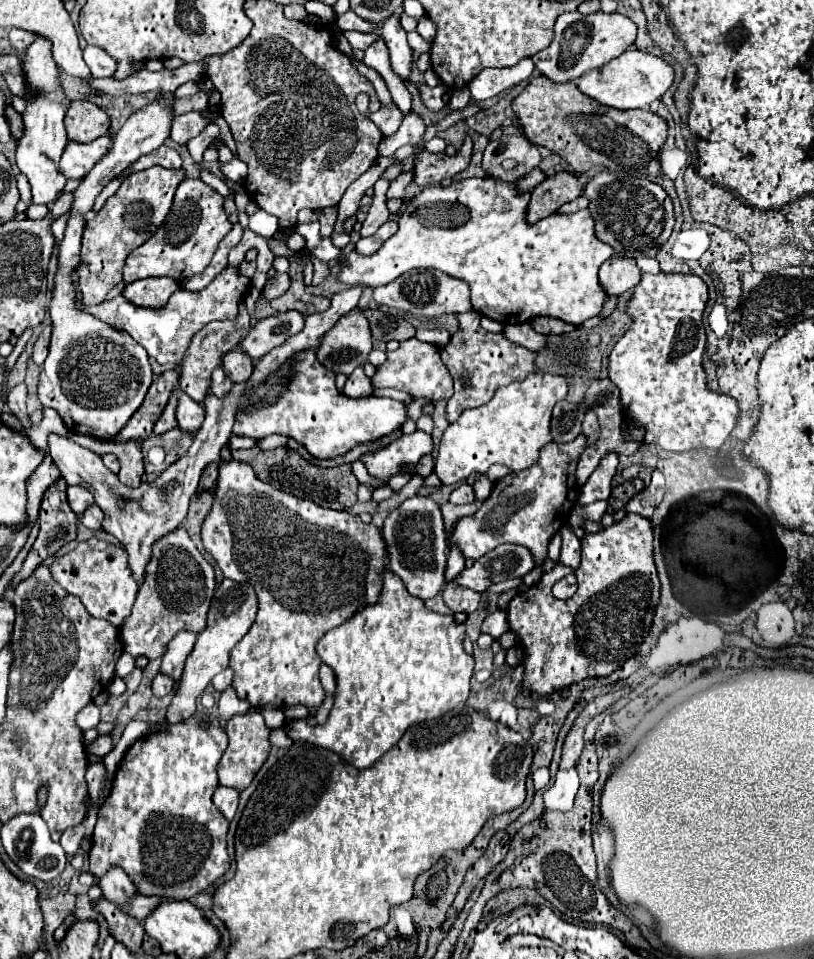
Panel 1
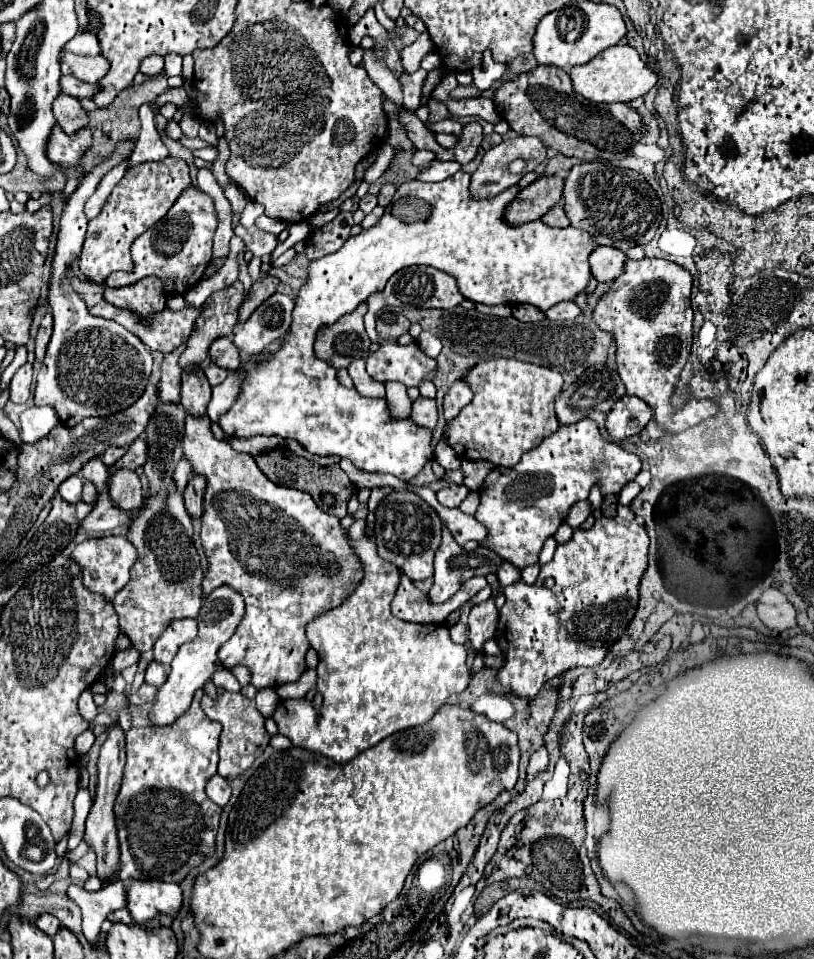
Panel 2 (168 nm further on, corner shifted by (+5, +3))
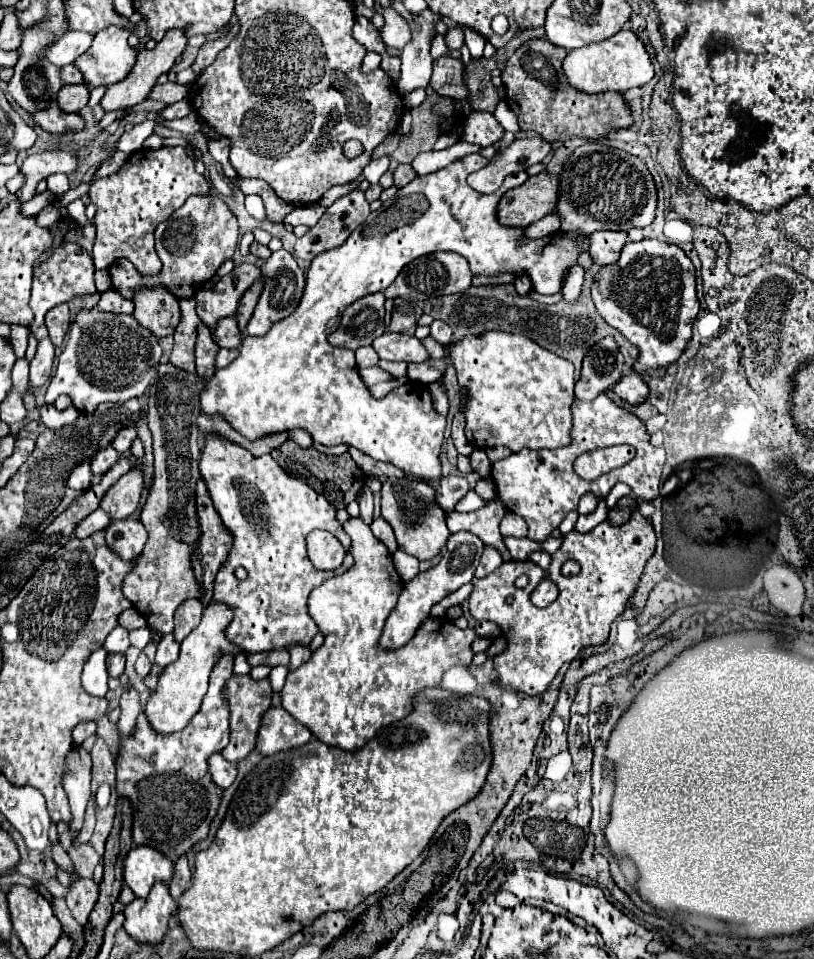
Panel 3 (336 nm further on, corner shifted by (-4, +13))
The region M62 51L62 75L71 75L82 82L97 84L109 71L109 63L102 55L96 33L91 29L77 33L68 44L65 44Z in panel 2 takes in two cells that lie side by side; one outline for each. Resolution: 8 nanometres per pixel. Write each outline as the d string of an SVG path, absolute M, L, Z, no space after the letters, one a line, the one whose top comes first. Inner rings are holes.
M91 29L77 33L68 44L65 44L62 51L64 53L73 53L85 57L96 57L102 55L97 35Z
M62 52L60 69L62 75L71 75L82 82L97 84L101 77L109 71L109 63L104 55L85 57Z

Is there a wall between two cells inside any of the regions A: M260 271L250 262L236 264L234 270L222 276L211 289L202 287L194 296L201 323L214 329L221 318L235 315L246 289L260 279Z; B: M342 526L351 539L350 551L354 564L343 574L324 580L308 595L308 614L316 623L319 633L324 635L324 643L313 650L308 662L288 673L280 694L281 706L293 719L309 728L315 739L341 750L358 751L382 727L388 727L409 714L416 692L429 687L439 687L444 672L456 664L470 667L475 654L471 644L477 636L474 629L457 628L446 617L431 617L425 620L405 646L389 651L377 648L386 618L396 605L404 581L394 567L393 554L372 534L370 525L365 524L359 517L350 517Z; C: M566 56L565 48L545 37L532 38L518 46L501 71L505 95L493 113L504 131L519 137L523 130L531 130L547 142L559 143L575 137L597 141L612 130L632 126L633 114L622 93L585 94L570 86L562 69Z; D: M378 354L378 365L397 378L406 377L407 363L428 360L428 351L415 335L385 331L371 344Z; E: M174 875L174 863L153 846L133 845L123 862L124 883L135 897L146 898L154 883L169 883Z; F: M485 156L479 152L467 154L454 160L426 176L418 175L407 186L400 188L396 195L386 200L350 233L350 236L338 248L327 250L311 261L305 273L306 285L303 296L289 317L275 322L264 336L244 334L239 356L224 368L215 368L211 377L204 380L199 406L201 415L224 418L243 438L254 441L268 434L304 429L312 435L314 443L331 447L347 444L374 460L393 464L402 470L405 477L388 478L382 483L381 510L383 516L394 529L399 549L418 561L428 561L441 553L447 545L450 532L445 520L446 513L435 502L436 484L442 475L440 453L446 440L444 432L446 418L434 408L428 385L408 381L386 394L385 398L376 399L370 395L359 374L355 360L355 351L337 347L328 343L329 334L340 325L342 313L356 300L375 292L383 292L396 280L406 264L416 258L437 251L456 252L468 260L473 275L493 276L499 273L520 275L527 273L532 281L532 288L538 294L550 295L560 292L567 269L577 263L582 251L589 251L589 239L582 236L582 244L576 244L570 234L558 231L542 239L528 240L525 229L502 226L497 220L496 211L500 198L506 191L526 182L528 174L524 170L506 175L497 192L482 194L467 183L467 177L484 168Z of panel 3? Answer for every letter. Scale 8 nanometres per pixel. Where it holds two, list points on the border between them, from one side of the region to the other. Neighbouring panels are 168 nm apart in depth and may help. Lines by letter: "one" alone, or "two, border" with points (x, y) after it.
A: one
B: one
C: two, border (502, 99), (515, 115), (517, 124), (522, 130)
D: two, border (379, 359), (393, 360), (407, 362)
E: one
F: two, border (405, 477), (409, 476), (433, 485)

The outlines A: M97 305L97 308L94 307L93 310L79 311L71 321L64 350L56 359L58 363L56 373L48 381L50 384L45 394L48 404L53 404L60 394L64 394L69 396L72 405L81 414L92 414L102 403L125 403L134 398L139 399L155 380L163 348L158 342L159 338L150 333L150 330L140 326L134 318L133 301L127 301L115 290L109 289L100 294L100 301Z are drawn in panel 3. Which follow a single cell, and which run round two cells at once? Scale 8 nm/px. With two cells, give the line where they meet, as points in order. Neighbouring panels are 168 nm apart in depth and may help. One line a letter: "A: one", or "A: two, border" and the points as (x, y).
A: two, border (96, 309), (110, 313), (132, 315)

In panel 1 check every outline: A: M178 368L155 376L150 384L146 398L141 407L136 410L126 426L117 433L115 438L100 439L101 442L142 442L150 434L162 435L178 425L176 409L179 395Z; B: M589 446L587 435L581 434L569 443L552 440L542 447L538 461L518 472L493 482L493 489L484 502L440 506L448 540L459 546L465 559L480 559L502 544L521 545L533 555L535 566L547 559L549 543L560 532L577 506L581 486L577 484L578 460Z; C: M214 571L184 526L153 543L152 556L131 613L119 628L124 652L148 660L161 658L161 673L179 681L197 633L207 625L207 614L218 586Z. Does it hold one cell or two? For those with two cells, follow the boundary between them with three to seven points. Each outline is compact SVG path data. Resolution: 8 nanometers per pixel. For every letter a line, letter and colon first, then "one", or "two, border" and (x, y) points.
A: two, border (178, 388), (169, 395), (167, 403), (155, 420), (152, 426), (153, 433)
B: two, border (482, 502), (473, 514), (461, 517), (454, 524), (453, 531), (448, 535)
C: two, border (196, 634), (190, 630), (179, 631), (167, 643), (161, 658)

